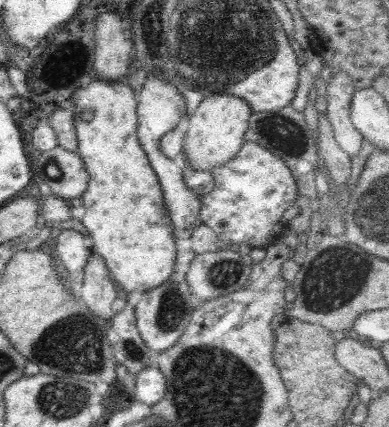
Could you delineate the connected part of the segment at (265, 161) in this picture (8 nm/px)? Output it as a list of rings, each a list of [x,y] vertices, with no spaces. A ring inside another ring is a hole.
[[[247,141],[231,161],[219,167],[212,167],[210,173],[214,179],[214,187],[200,198],[200,220],[220,237],[223,246],[237,247],[241,243],[247,243],[253,248],[265,249],[267,245],[282,237],[281,229],[286,228],[287,223],[281,224],[279,220],[283,212],[294,205],[299,194],[296,179],[293,179],[293,174],[284,161],[262,145]]]

